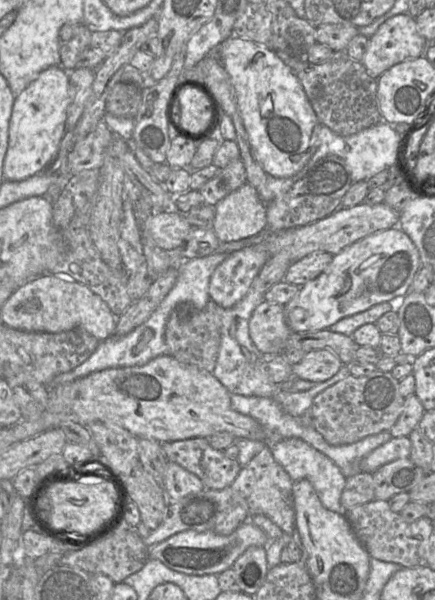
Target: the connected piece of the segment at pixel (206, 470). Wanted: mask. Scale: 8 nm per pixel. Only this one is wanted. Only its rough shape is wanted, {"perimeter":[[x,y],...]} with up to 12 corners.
{"perimeter":[[208,438],[162,443],[168,461],[205,488],[230,486],[242,467]]}

